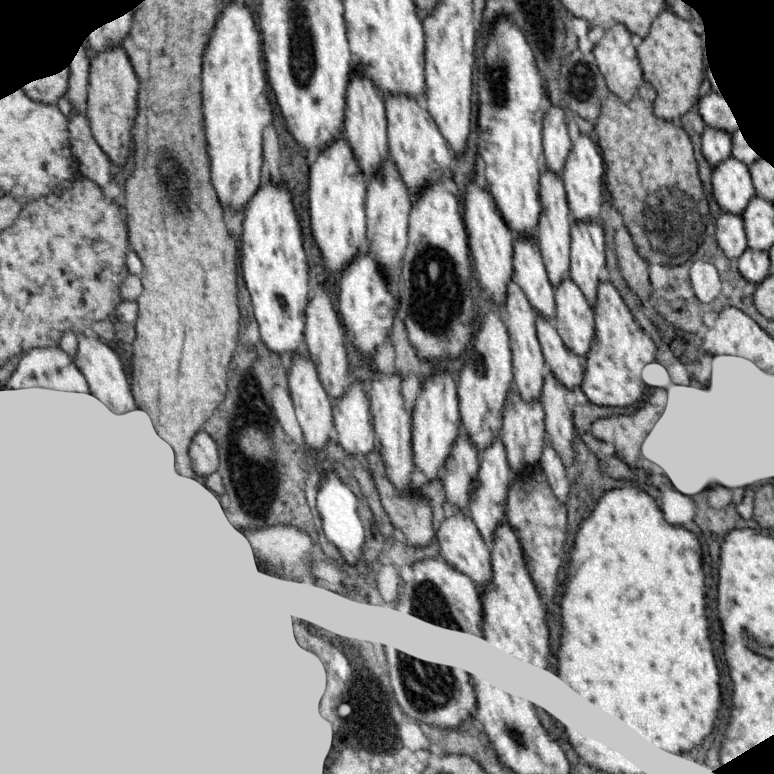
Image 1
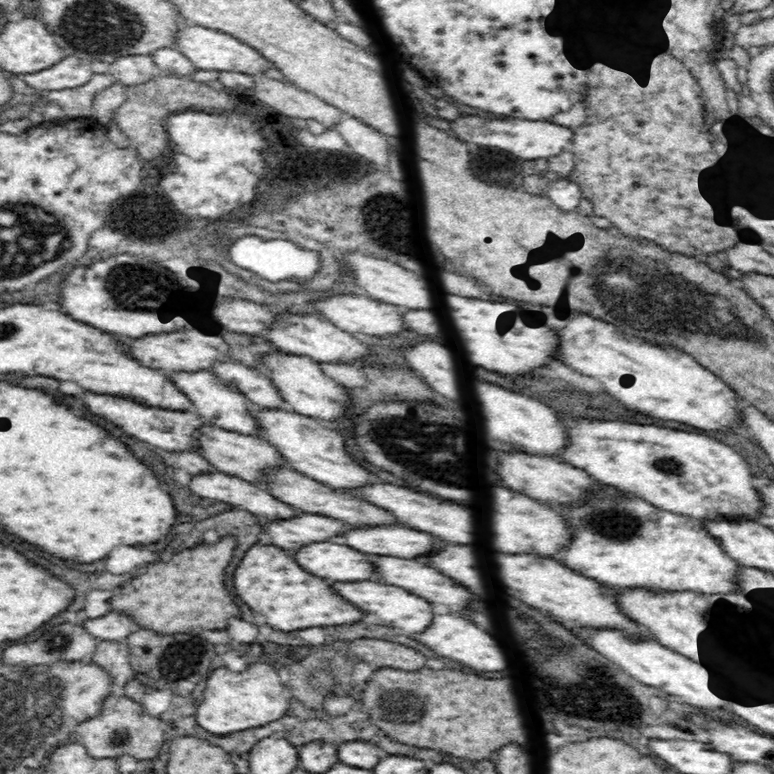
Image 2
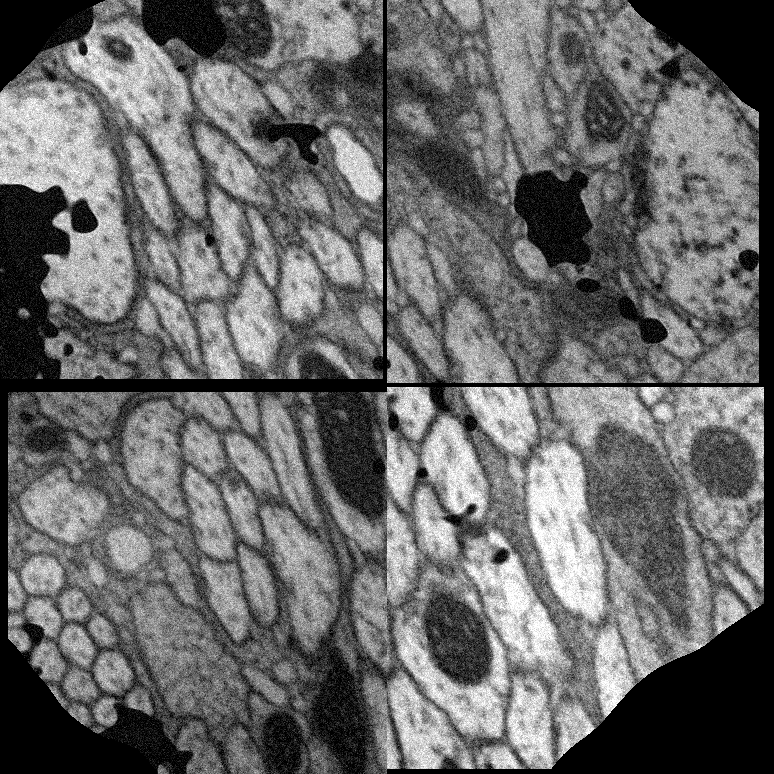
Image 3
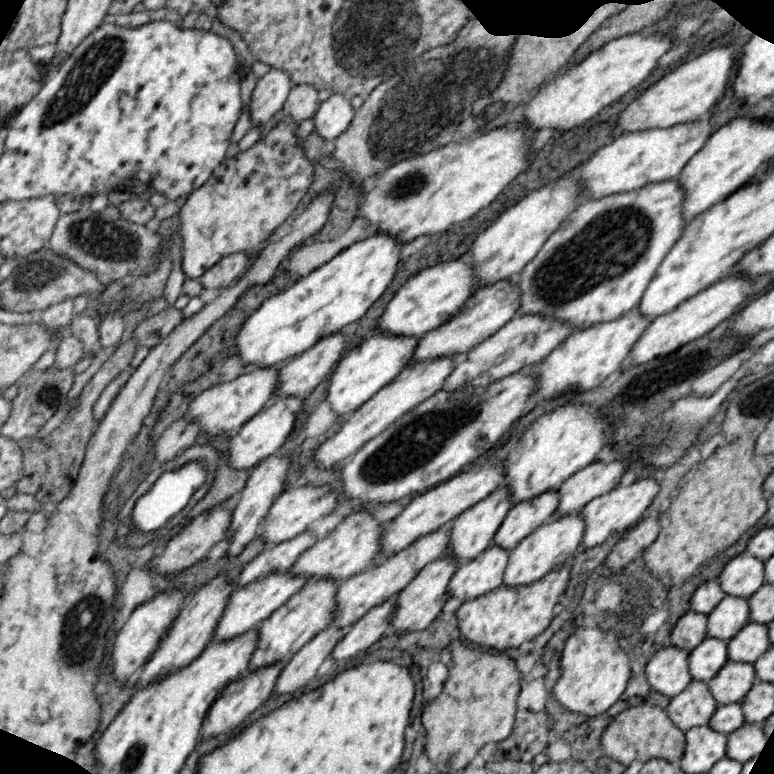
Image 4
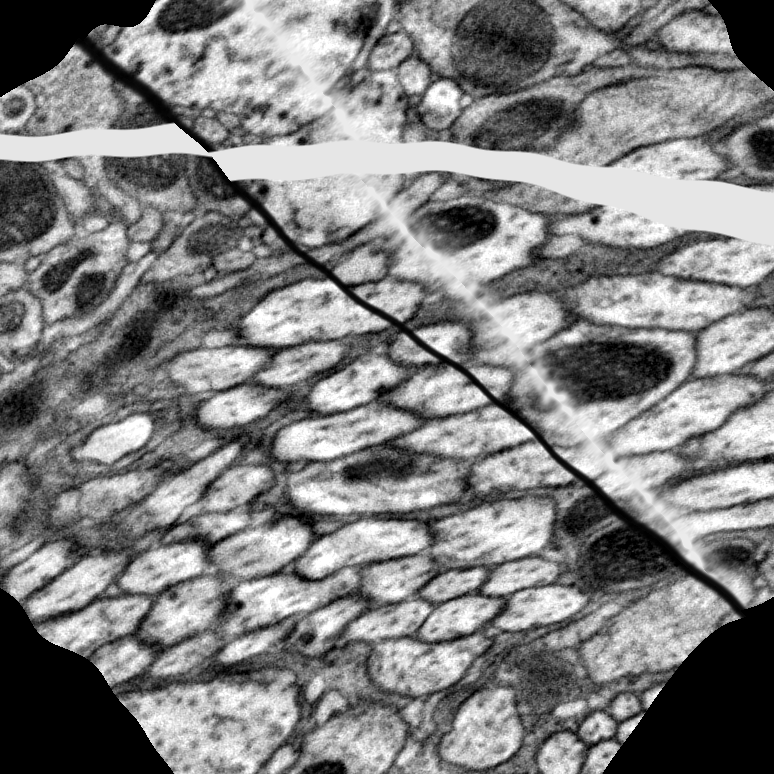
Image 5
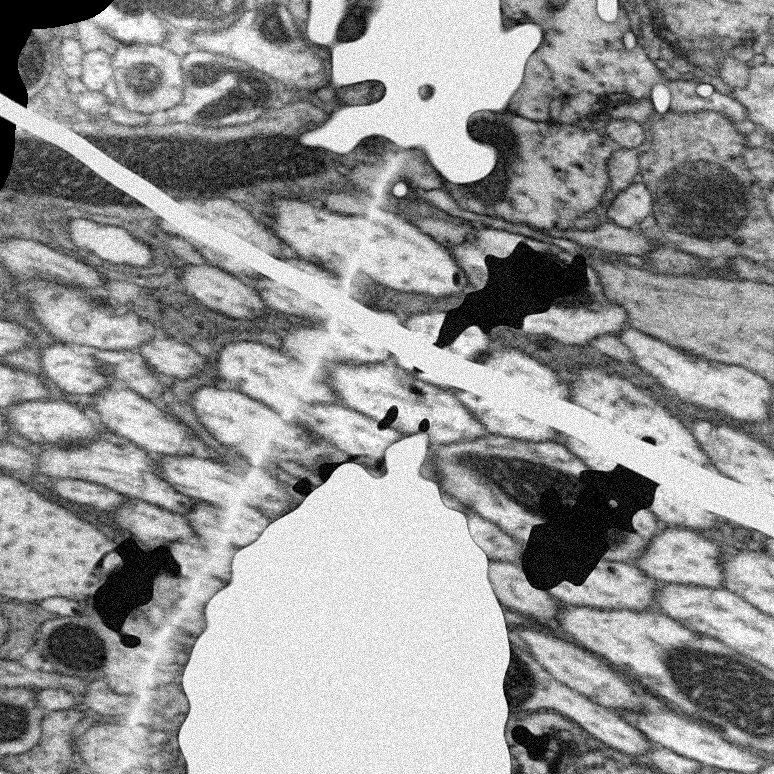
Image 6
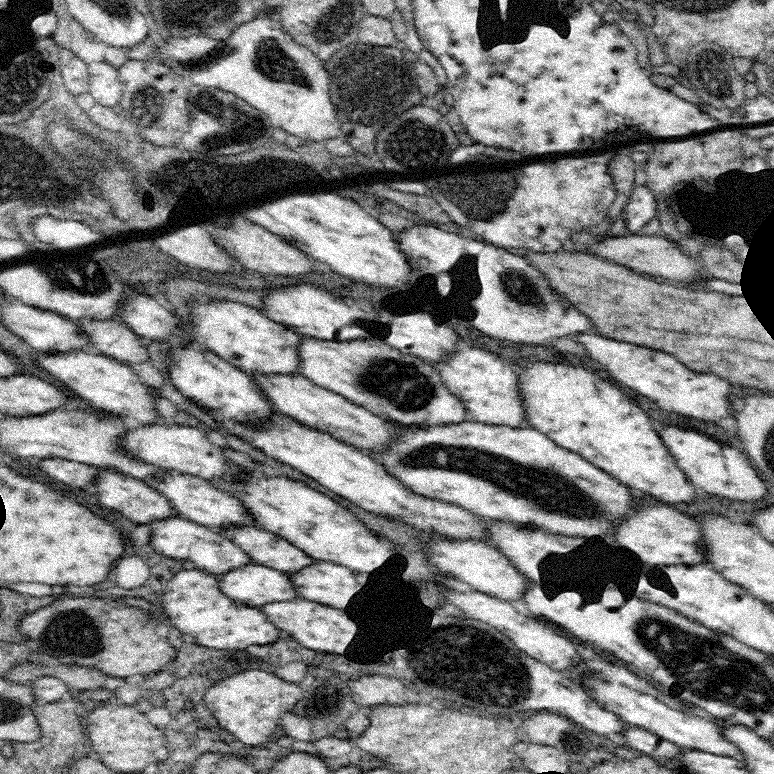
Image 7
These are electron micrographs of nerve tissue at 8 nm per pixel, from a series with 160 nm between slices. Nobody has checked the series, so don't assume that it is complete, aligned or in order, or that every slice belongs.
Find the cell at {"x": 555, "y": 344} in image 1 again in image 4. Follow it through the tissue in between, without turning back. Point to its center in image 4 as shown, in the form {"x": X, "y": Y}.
{"x": 419, "y": 604}

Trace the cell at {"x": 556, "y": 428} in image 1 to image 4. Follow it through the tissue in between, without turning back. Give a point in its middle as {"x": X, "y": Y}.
{"x": 362, "y": 635}

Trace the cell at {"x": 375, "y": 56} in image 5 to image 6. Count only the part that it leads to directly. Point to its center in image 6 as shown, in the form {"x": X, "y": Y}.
{"x": 626, "y": 133}

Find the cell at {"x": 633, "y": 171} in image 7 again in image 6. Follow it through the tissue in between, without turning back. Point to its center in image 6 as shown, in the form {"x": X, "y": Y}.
{"x": 624, "y": 162}

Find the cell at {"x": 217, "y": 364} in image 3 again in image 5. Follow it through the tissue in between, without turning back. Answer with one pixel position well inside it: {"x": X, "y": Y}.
{"x": 258, "y": 603}

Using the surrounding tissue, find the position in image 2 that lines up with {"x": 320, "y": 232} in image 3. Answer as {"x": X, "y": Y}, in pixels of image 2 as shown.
{"x": 251, "y": 324}

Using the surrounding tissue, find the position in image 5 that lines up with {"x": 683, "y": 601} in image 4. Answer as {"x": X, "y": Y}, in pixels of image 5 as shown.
{"x": 592, "y": 699}

